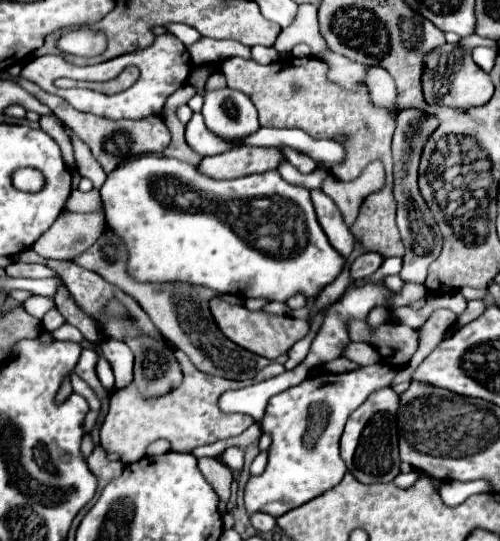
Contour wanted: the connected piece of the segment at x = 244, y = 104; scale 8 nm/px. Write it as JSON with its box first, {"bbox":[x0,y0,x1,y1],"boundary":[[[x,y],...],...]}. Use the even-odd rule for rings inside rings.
{"bbox":[202,87,260,141],"boundary":[[[224,87],[214,91],[204,89],[202,97],[204,97],[202,115],[206,127],[212,133],[230,141],[240,141],[246,135],[254,133],[256,127],[260,127],[256,107],[248,95]]]}

